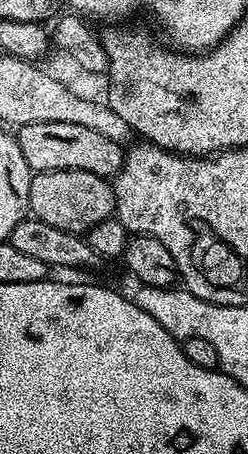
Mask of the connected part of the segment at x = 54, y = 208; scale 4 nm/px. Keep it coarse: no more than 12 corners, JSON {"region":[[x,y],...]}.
{"region":[[90,171],[34,173],[30,213],[66,230],[115,210],[112,185]]}

